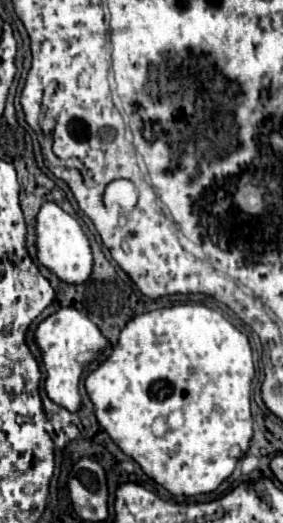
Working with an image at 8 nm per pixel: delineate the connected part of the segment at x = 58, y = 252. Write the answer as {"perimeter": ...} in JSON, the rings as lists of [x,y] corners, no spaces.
{"perimeter":[[[44,203],[36,217],[36,247],[40,263],[48,267],[52,273],[56,273],[58,279],[62,279],[64,283],[80,285],[90,277],[94,267],[90,241],[82,231],[80,223],[64,209],[60,209],[56,203]]]}

